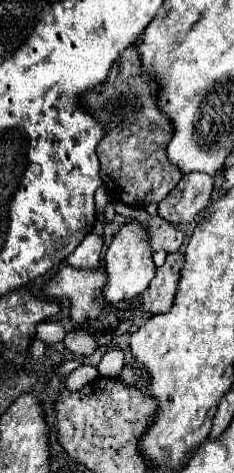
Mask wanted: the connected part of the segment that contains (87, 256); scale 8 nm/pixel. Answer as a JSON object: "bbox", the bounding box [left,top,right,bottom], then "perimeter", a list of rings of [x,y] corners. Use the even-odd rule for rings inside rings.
{"bbox":[65,234,103,268],"perimeter":[[[87,234],[85,240],[69,254],[65,260],[73,268],[99,268],[101,266],[101,252],[103,252],[103,238],[97,234]]]}

